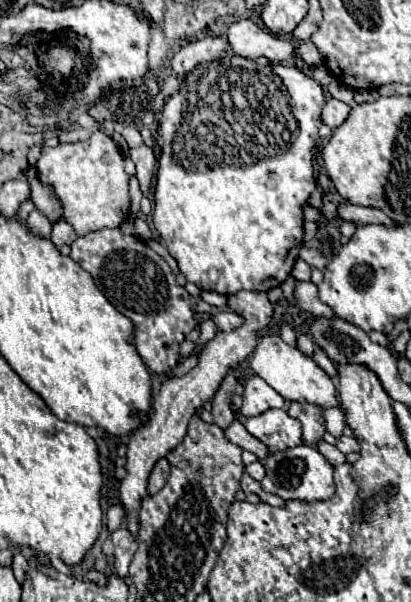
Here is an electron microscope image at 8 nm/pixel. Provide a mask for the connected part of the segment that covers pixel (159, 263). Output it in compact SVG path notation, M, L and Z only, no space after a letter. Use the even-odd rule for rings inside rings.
M103 228L77 238L71 244L71 258L87 270L105 298L135 324L135 348L147 368L155 374L169 374L177 368L179 346L197 326L191 296L175 282L169 264L137 236L125 236L119 228ZM171 356L171 366L169 366Z

